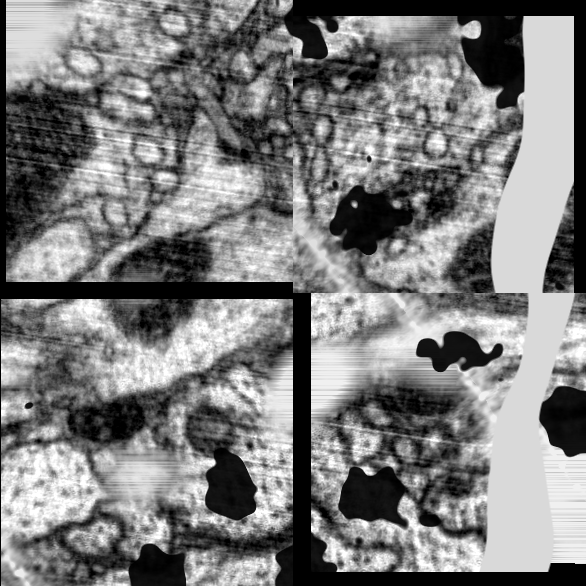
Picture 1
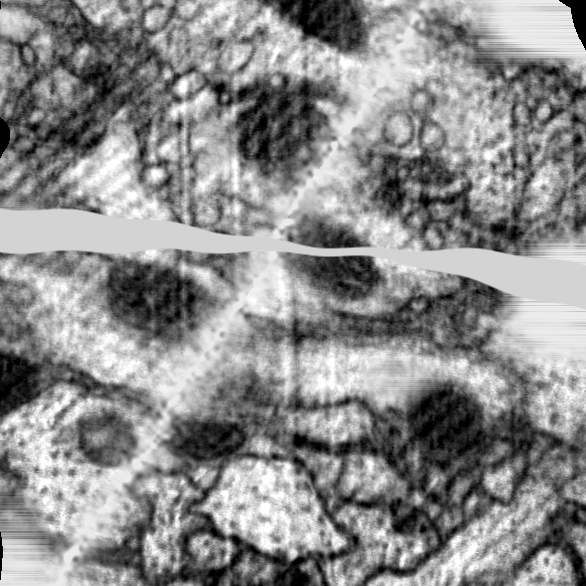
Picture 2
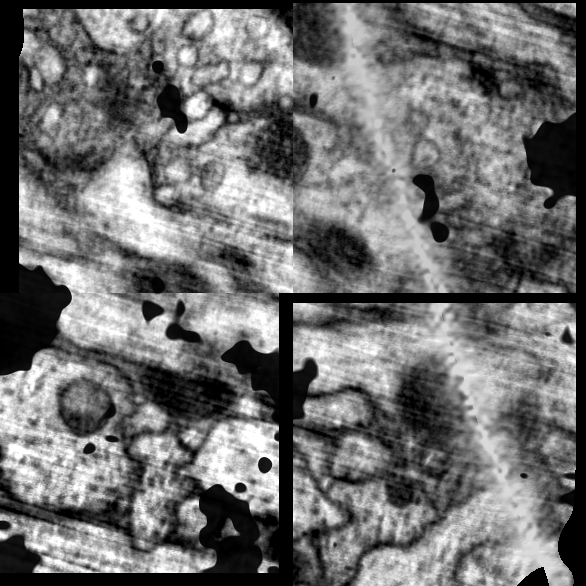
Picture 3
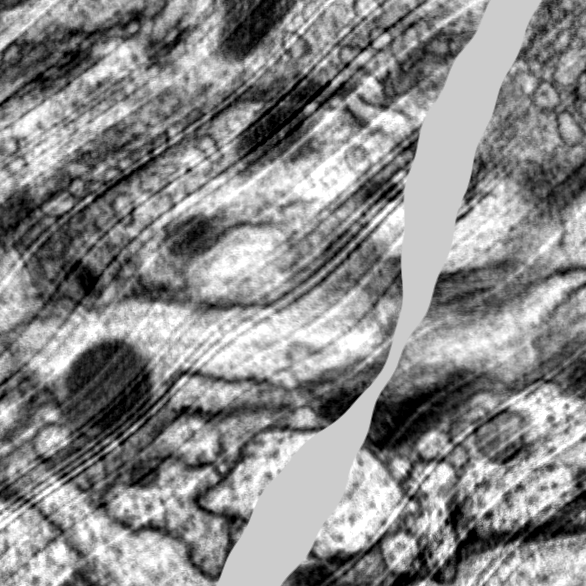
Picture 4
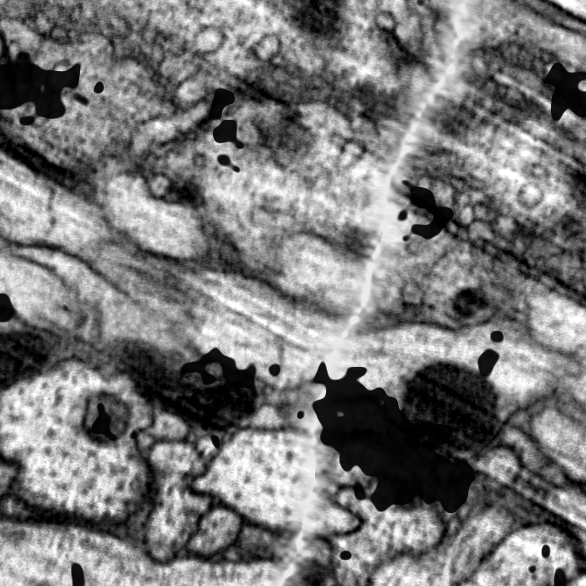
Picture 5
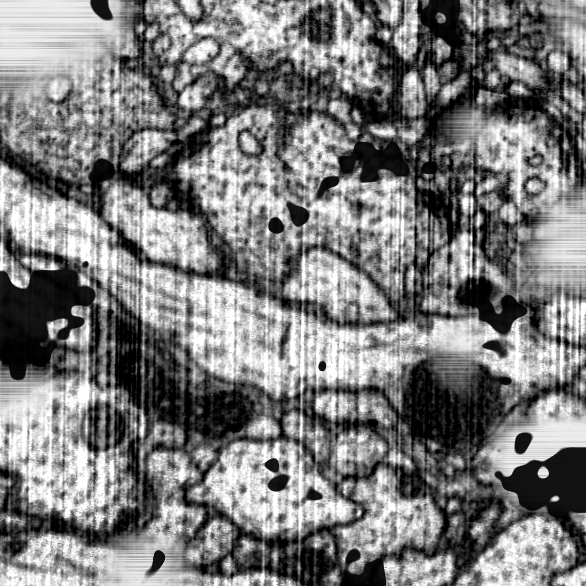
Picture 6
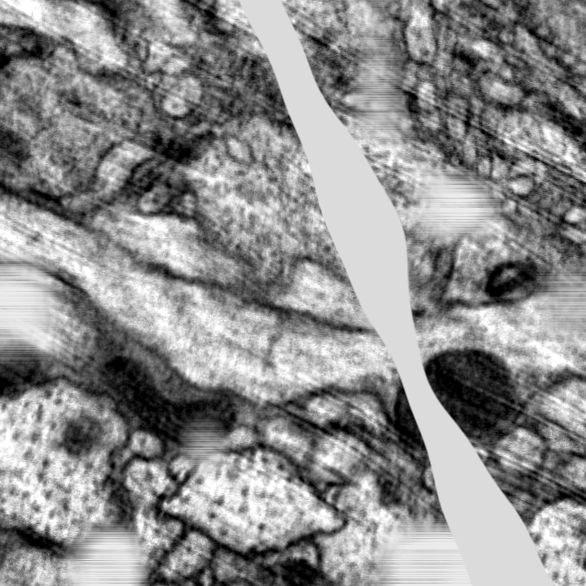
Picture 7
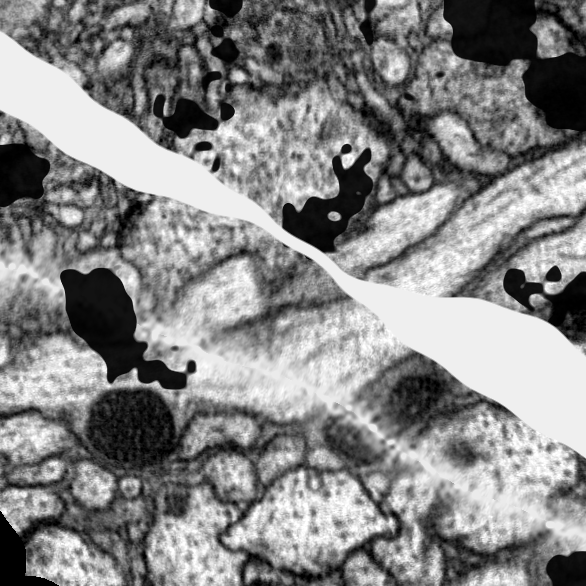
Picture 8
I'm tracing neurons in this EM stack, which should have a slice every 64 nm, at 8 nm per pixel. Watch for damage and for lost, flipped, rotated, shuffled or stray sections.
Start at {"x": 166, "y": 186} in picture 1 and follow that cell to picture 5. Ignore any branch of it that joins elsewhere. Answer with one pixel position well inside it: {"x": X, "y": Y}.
{"x": 160, "y": 185}

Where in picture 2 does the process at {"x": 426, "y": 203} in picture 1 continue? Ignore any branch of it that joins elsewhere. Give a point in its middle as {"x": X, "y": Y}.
{"x": 412, "y": 189}

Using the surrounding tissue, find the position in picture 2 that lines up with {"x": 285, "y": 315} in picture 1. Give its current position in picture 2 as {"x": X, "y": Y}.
{"x": 19, "y": 331}

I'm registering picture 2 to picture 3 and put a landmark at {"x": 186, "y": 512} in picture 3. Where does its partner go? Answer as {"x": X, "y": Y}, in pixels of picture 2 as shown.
{"x": 197, "y": 547}

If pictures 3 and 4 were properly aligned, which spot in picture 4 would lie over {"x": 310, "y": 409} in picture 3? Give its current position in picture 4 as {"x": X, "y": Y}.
{"x": 234, "y": 394}

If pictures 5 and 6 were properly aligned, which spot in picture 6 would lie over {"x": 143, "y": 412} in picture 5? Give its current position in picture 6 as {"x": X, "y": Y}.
{"x": 140, "y": 422}

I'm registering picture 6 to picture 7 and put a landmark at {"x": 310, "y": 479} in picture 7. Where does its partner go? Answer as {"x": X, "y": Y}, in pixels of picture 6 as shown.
{"x": 326, "y": 471}

